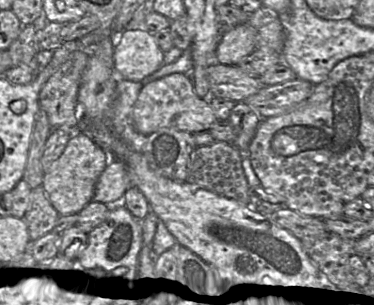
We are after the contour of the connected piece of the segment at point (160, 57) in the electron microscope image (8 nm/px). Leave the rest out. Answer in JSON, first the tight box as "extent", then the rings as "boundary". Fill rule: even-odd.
{"extent":[114,30,164,82],"boundary":[[[123,30],[115,40],[114,68],[120,78],[143,82],[164,64],[164,52],[148,30]]]}

